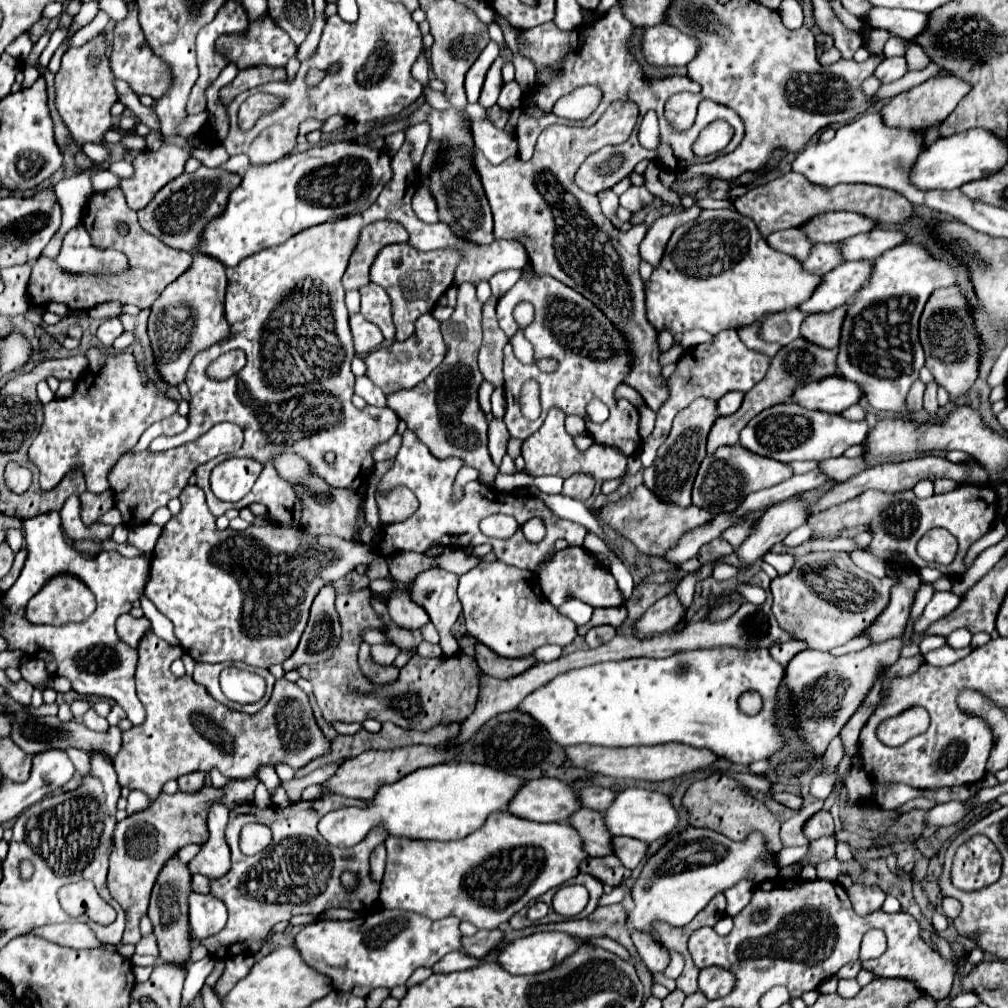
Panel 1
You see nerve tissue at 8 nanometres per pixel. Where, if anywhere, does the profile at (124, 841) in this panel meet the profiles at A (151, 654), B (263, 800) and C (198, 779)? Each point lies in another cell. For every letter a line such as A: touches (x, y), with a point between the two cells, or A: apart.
A: touches (241, 778)
B: touches (253, 791)
C: touches (191, 791)

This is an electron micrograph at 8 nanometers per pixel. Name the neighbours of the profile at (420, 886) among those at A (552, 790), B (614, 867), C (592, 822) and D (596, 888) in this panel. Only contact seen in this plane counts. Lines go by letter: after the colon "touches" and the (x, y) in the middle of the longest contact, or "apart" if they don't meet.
A: touches (532, 820)
B: touches (581, 863)
C: touches (579, 837)
D: touches (570, 878)

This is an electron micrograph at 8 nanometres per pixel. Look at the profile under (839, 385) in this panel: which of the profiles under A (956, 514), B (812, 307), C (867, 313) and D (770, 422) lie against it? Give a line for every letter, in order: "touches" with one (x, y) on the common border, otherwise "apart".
A: apart
B: apart
C: touches (852, 381)
D: touches (812, 409)

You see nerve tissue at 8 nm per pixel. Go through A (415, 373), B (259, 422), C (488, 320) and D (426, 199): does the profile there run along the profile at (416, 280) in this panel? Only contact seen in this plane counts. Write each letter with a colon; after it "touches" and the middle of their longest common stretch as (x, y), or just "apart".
A: touches (414, 327)
B: touches (437, 249)
C: apart
D: apart

